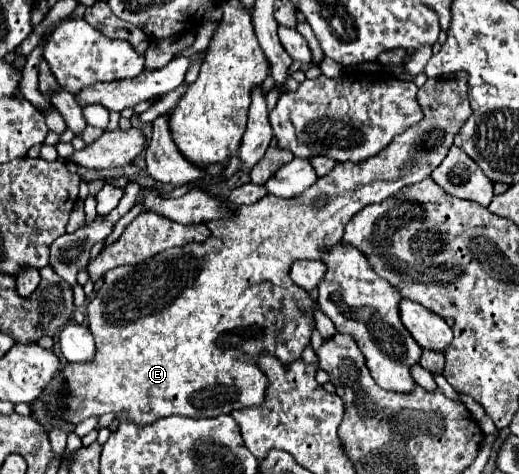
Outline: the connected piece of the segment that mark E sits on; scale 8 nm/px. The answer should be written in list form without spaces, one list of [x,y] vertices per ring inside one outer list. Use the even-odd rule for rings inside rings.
[[[453,73],[453,75],[441,75],[435,79],[427,79],[427,83],[419,89],[419,105],[423,107],[423,119],[415,125],[409,127],[405,133],[397,135],[391,145],[387,145],[379,155],[365,159],[363,163],[339,163],[339,167],[335,167],[335,171],[331,171],[331,175],[319,177],[315,185],[311,185],[307,191],[303,191],[303,195],[297,195],[295,199],[283,199],[283,197],[275,197],[275,195],[265,195],[259,203],[251,205],[251,207],[237,207],[235,215],[231,219],[219,219],[215,223],[207,223],[211,237],[205,243],[189,243],[187,247],[175,247],[175,249],[167,249],[159,255],[153,255],[137,265],[127,265],[127,267],[115,267],[111,271],[105,273],[105,283],[103,287],[97,291],[95,299],[87,305],[87,317],[89,317],[89,331],[95,337],[95,357],[93,361],[87,363],[69,363],[67,367],[61,369],[61,377],[67,383],[67,397],[61,399],[61,405],[55,405],[53,401],[49,403],[49,399],[45,399],[45,409],[51,415],[59,415],[63,421],[77,425],[81,421],[85,421],[87,417],[101,417],[105,413],[115,413],[121,421],[131,421],[139,427],[145,427],[149,423],[153,423],[155,419],[161,417],[169,417],[169,415],[183,415],[183,417],[193,417],[193,419],[201,419],[201,417],[217,417],[223,413],[231,413],[235,409],[243,409],[243,407],[253,407],[263,403],[265,399],[265,389],[267,389],[267,377],[259,371],[259,367],[255,365],[255,359],[267,351],[271,355],[275,355],[277,359],[281,359],[283,363],[291,363],[295,359],[301,357],[305,345],[309,345],[311,341],[311,331],[313,331],[313,299],[309,297],[307,291],[303,291],[299,285],[295,285],[291,281],[289,272],[293,261],[306,260],[321,260],[321,253],[327,251],[329,247],[333,247],[341,237],[343,237],[343,229],[347,225],[347,221],[361,211],[367,205],[373,203],[381,203],[383,199],[395,195],[399,189],[419,183],[421,179],[427,179],[431,175],[431,171],[435,167],[439,167],[441,159],[447,155],[447,151],[453,145],[453,137],[455,133],[461,129],[461,125],[469,119],[471,115],[471,107],[469,107],[469,97],[467,97],[467,73]],[[301,307],[305,307],[307,311],[301,313]]]

